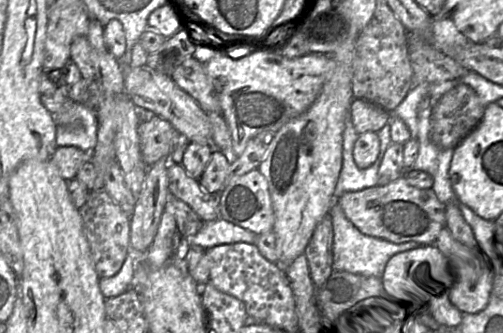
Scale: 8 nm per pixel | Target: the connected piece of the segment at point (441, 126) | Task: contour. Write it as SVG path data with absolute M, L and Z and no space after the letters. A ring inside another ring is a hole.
M455 86L431 110L432 142L439 148L455 149L479 125L485 108L470 86Z

